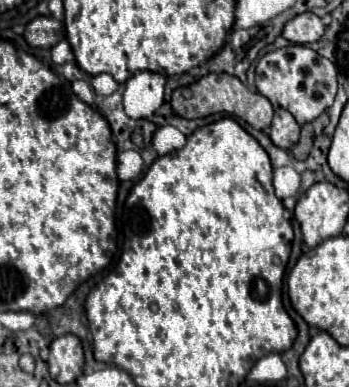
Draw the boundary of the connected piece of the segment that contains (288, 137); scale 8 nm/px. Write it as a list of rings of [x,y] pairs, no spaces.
[[[277,107],[269,129],[271,141],[281,149],[291,149],[299,141],[299,123],[289,115],[289,111]]]

